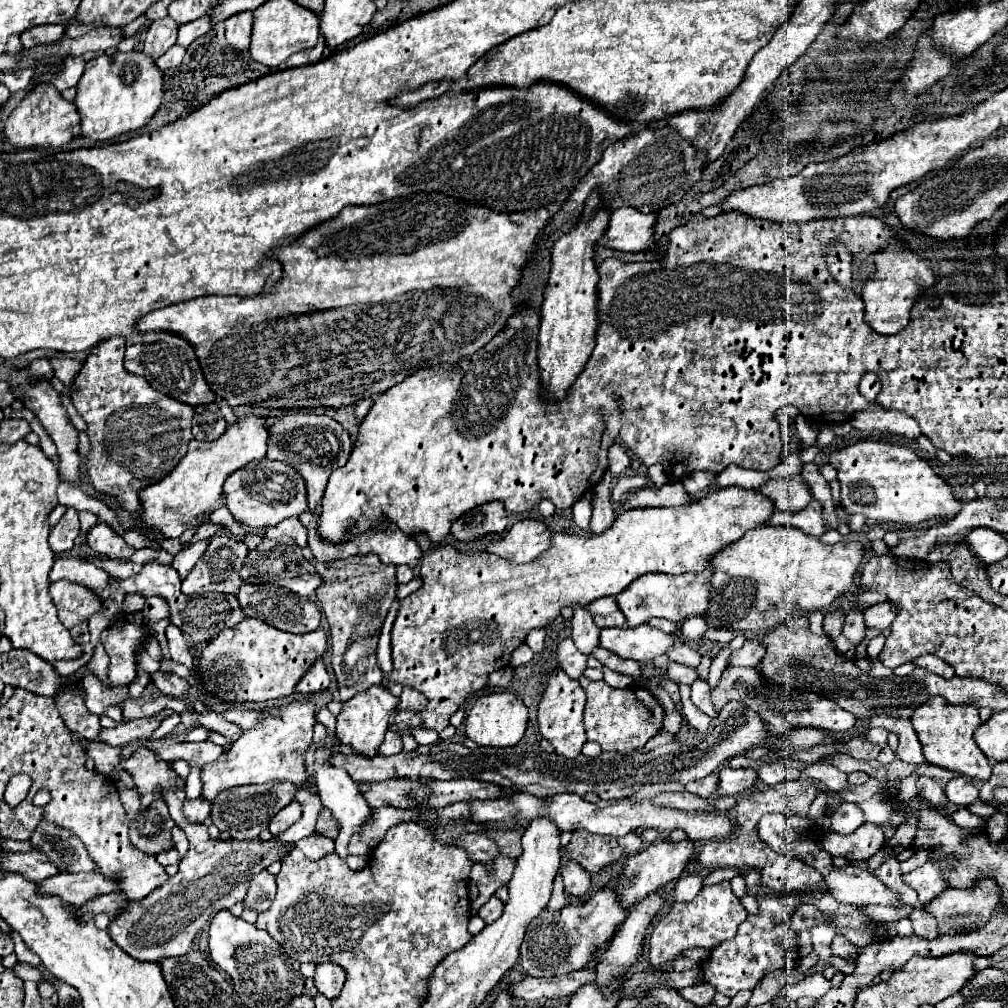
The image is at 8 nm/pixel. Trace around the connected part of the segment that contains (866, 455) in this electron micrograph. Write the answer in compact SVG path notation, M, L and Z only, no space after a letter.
M861 441L832 452L830 464L836 466L838 470L838 480L842 484L840 498L850 514L864 514L866 518L876 522L896 522L916 526L930 518L954 518L962 508L962 502L954 498L950 484L944 482L938 474L934 474L930 464L918 458L908 447L885 441Z

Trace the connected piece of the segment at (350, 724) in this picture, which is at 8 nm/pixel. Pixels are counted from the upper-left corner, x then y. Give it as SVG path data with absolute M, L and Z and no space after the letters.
M376 684L346 700L342 706L342 712L336 716L336 732L338 732L340 744L350 744L358 754L364 754L364 756L376 756L376 750L382 744L384 734L388 730L388 724L390 724L388 718L394 706L396 706L396 698L386 688Z

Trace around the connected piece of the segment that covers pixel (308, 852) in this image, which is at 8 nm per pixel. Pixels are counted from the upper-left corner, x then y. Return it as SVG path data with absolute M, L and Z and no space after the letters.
M315 834L293 843L292 850L300 850L310 860L319 860L335 851L335 843L328 837Z

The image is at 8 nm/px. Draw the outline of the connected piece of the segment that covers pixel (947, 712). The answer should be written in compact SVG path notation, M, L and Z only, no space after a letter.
M932 696L928 702L916 708L912 716L912 726L918 734L918 740L922 744L922 752L930 764L960 772L968 778L978 778L986 782L990 778L990 762L988 758L976 748L976 742L972 738L974 730L982 724L978 716L976 706L952 706L946 700L940 700L940 696Z

